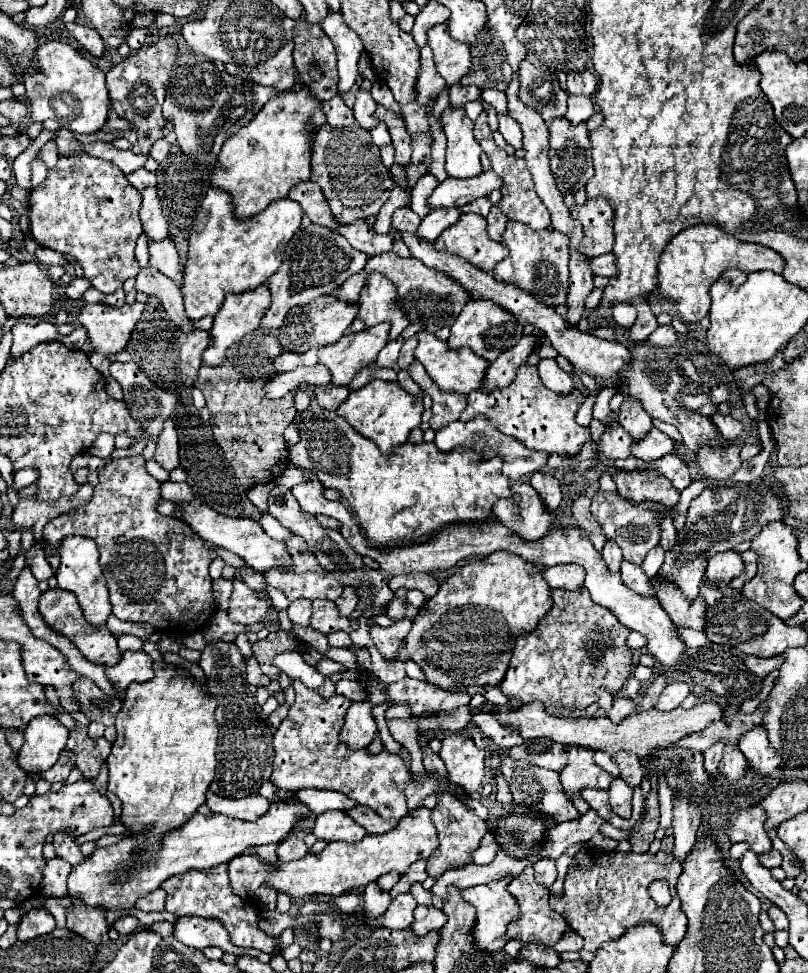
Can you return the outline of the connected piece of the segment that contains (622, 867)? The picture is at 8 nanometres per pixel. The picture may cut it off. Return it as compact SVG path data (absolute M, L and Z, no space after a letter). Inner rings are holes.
M665 836L661 840L661 850L657 854L635 854L635 852L629 852L629 854L619 854L619 852L579 852L579 856L573 858L573 868L569 868L567 876L565 876L565 884L563 884L563 896L551 896L551 908L557 910L559 914L563 914L569 922L571 922L571 928L583 938L585 942L585 950L589 952L597 952L599 946L607 940L615 940L615 938L621 938L627 928L633 928L637 924L653 924L661 930L661 936L663 936L663 942L667 946L673 946L677 948L679 942L683 940L685 936L685 928L687 928L687 918L685 914L681 914L681 900L677 896L677 890L675 890L675 884L681 876L681 864L675 864L675 858L671 856L671 850L673 850L673 836ZM653 880L667 880L669 886L671 886L671 896L673 896L673 902L665 908L657 906L651 896L647 894L647 886L653 882Z

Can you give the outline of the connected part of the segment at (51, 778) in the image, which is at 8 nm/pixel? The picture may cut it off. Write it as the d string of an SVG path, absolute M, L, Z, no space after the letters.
M65 748L65 750L61 752L59 760L53 764L53 768L49 768L47 772L43 772L43 774L41 774L41 778L43 778L43 780L47 780L49 784L63 782L63 780L69 776L69 772L73 770L73 766L75 766L75 754L73 754L73 752L69 752L69 750Z

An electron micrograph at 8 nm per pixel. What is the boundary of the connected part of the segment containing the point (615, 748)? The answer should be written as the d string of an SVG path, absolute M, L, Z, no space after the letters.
M701 702L689 710L685 708L675 708L675 710L657 710L651 708L647 712L635 712L631 716L627 716L621 724L613 724L609 718L557 718L557 716L549 716L543 712L543 706L537 704L527 704L517 708L515 712L511 712L507 706L503 706L503 710L499 712L497 720L503 726L515 728L523 734L523 738L549 738L553 742L561 742L561 744L569 744L569 746L583 746L583 748L591 748L591 750L603 750L609 756L615 756L617 752L633 752L639 758L645 758L651 754L653 748L661 748L661 746L669 746L673 742L683 740L685 736L691 736L695 732L701 732L703 728L707 728L707 724L715 722L715 720L725 720L727 718L727 704L717 704L717 702Z

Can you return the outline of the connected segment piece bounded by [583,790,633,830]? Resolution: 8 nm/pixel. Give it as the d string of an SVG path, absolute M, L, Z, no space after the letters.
M583 790L583 800L585 800L595 812L599 812L599 816L601 816L605 822L613 824L615 828L627 830L627 828L633 826L633 820L623 820L623 818L619 818L615 812L611 812L611 806L609 806L609 802L607 802L607 792L605 792L605 790Z

